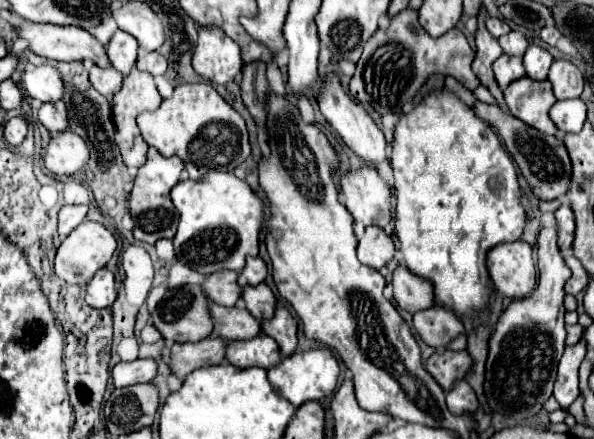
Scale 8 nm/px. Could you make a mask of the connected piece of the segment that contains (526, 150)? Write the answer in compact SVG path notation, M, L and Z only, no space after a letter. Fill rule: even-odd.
M476 101L474 111L476 111L478 117L482 117L484 121L490 121L496 127L496 131L502 137L508 153L516 161L520 173L528 181L528 187L532 189L532 193L538 199L550 201L550 199L558 199L558 197L566 195L568 185L570 185L572 165L570 165L568 151L566 151L566 147L564 147L564 143L562 143L560 137L556 137L556 135L544 135L544 133L536 131L534 127L530 127L524 121L516 119L514 115L504 113L498 105L488 105L488 103Z

